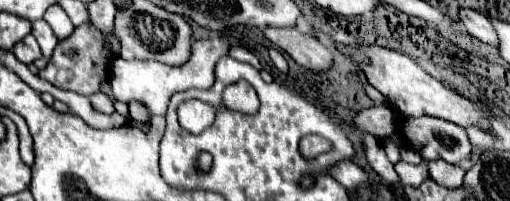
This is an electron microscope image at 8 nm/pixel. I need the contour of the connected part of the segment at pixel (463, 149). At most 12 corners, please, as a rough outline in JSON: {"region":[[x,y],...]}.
{"region":[[431,116],[403,124],[423,160],[459,164],[471,152],[463,128]]}

